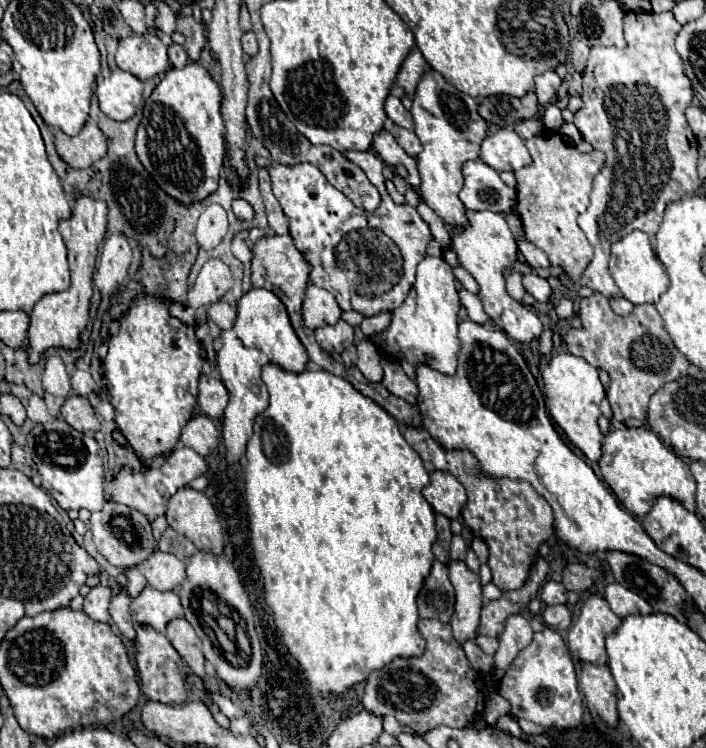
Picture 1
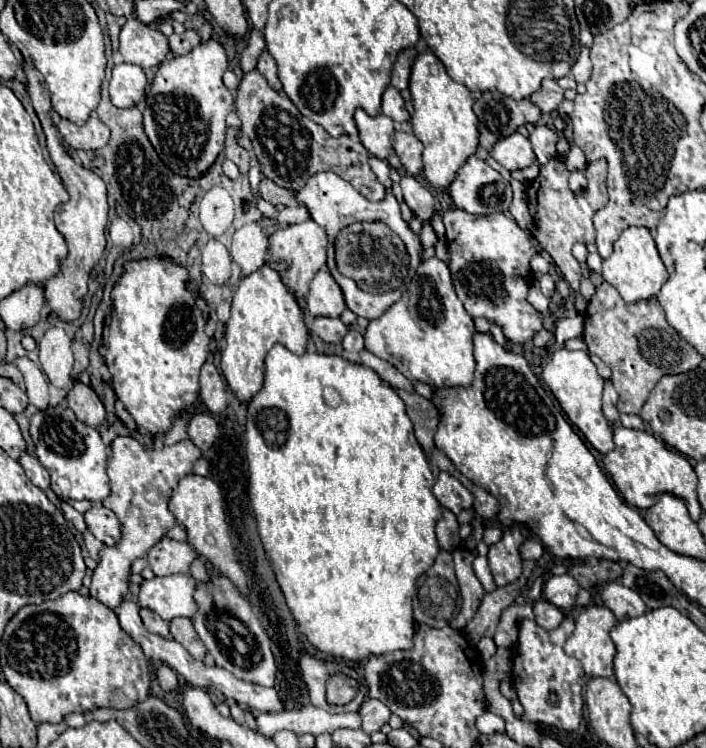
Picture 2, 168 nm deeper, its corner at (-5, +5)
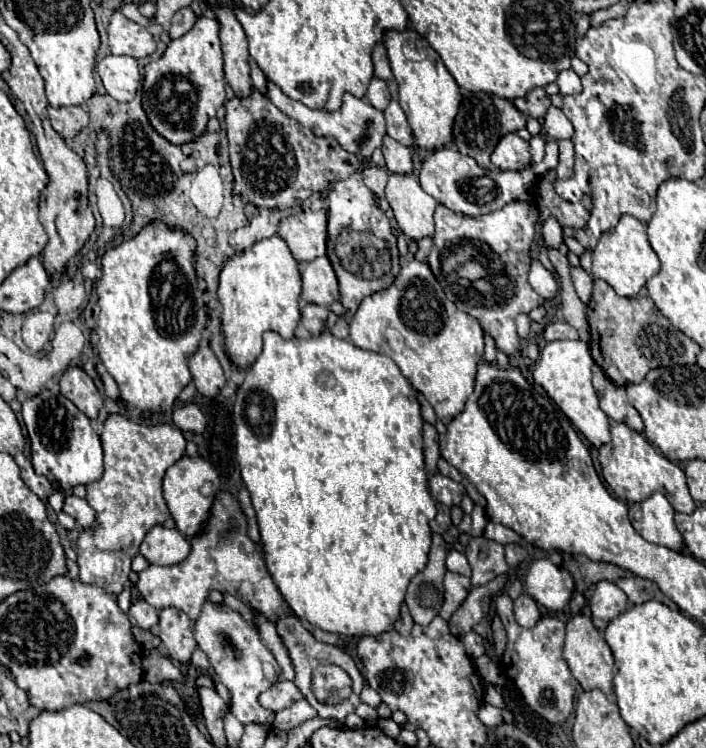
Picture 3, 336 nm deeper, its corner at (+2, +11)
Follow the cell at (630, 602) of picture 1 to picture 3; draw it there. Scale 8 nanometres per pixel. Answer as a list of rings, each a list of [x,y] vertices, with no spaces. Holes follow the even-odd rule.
[[[599,581],[589,599],[591,617],[595,621],[595,627],[605,629],[611,619],[627,611],[627,605],[629,605],[629,597],[623,593],[623,589],[619,589],[611,581]]]

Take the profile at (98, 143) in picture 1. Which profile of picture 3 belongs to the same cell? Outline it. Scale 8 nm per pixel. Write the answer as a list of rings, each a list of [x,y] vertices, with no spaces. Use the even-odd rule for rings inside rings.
[[[49,107],[49,117],[53,129],[63,139],[77,137],[77,133],[89,125],[89,113],[83,107],[59,107],[59,109]]]

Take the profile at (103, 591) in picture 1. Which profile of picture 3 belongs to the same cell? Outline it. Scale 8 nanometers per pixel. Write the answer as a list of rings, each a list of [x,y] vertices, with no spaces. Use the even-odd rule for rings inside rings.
[[[109,415],[101,433],[101,443],[105,453],[105,473],[101,481],[87,485],[87,497],[85,497],[89,505],[97,511],[97,521],[91,527],[91,531],[85,531],[83,537],[77,539],[77,553],[79,553],[77,563],[79,563],[79,579],[83,583],[97,585],[105,593],[117,595],[123,589],[125,581],[129,579],[131,559],[137,555],[143,537],[153,525],[163,523],[169,517],[169,509],[161,495],[161,479],[165,471],[185,455],[187,441],[175,425],[149,427],[149,425],[137,425],[123,415]]]

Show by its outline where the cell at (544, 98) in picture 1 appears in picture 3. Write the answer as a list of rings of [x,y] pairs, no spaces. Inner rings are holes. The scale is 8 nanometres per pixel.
[[[535,87],[535,89],[531,89],[527,95],[515,99],[513,103],[515,103],[515,107],[517,107],[519,111],[527,113],[529,117],[541,119],[541,117],[547,113],[549,105],[551,105],[551,97],[547,95],[547,91],[545,91],[543,87]]]

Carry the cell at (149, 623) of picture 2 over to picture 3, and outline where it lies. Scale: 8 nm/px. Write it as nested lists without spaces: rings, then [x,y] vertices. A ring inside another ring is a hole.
[[[135,597],[135,599],[131,601],[129,617],[133,617],[133,619],[131,619],[133,625],[137,625],[137,627],[141,627],[141,629],[151,629],[151,627],[157,625],[157,621],[159,621],[159,611],[157,611],[155,607],[151,607],[145,599]]]

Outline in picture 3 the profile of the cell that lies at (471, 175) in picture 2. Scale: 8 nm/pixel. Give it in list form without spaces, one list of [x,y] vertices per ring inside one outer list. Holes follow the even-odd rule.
[[[553,137],[547,139],[547,155],[539,165],[531,165],[525,171],[517,173],[517,171],[487,171],[481,169],[477,165],[477,161],[469,155],[461,155],[457,149],[437,149],[433,151],[421,167],[421,187],[435,197],[441,205],[445,205],[447,209],[455,211],[455,213],[463,213],[463,215],[485,215],[491,211],[501,209],[507,203],[513,201],[530,201],[537,195],[535,185],[539,181],[539,177],[557,167],[557,141]]]

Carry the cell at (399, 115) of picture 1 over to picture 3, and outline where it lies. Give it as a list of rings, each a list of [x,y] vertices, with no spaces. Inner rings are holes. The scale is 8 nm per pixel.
[[[373,77],[373,79],[371,79],[369,91],[367,91],[367,101],[369,101],[375,109],[379,109],[379,111],[383,111],[383,109],[389,105],[391,95],[389,95],[387,83],[385,83],[383,79],[379,79],[379,77]]]

